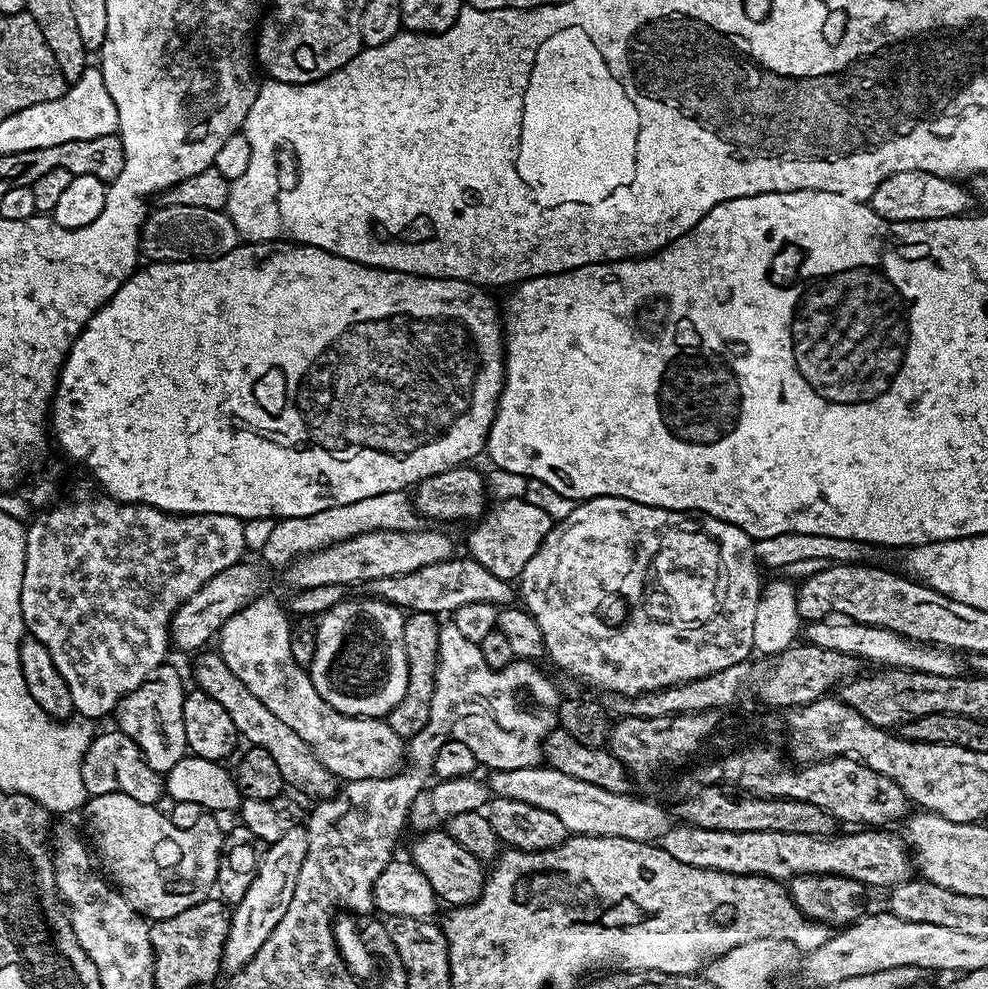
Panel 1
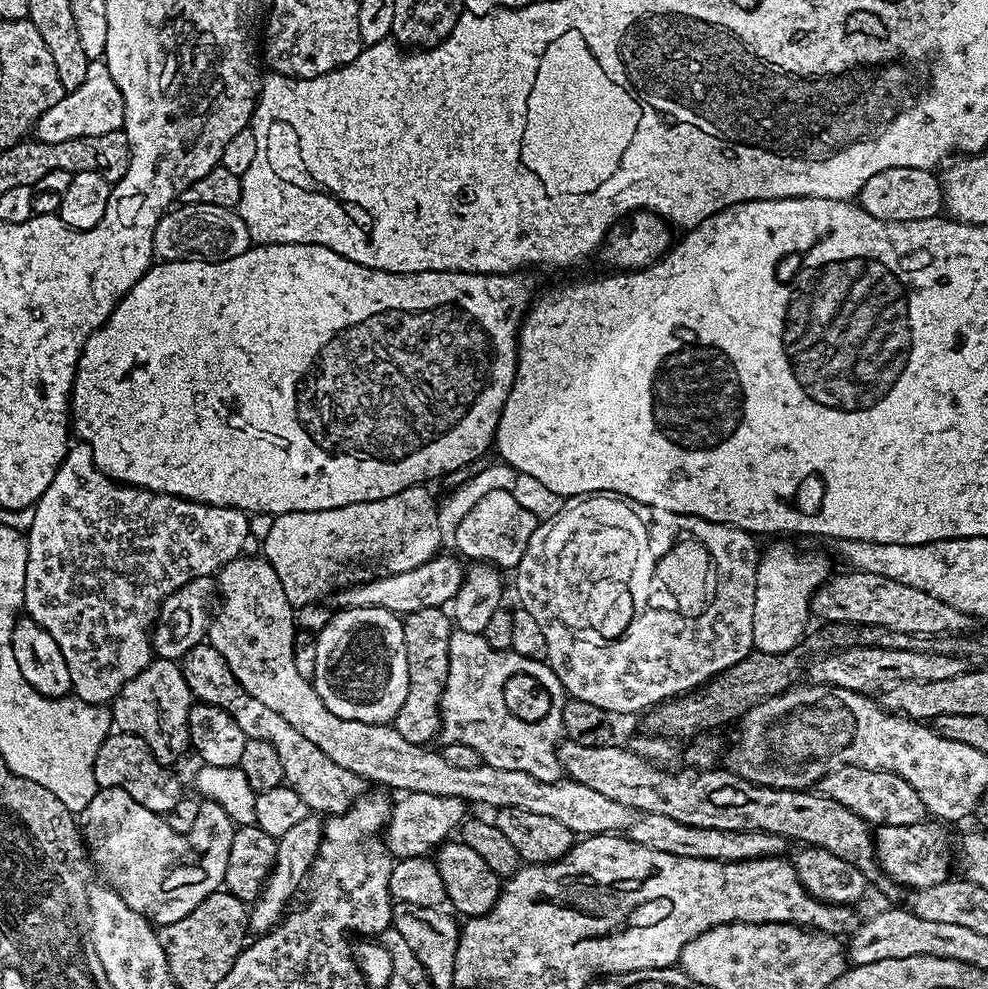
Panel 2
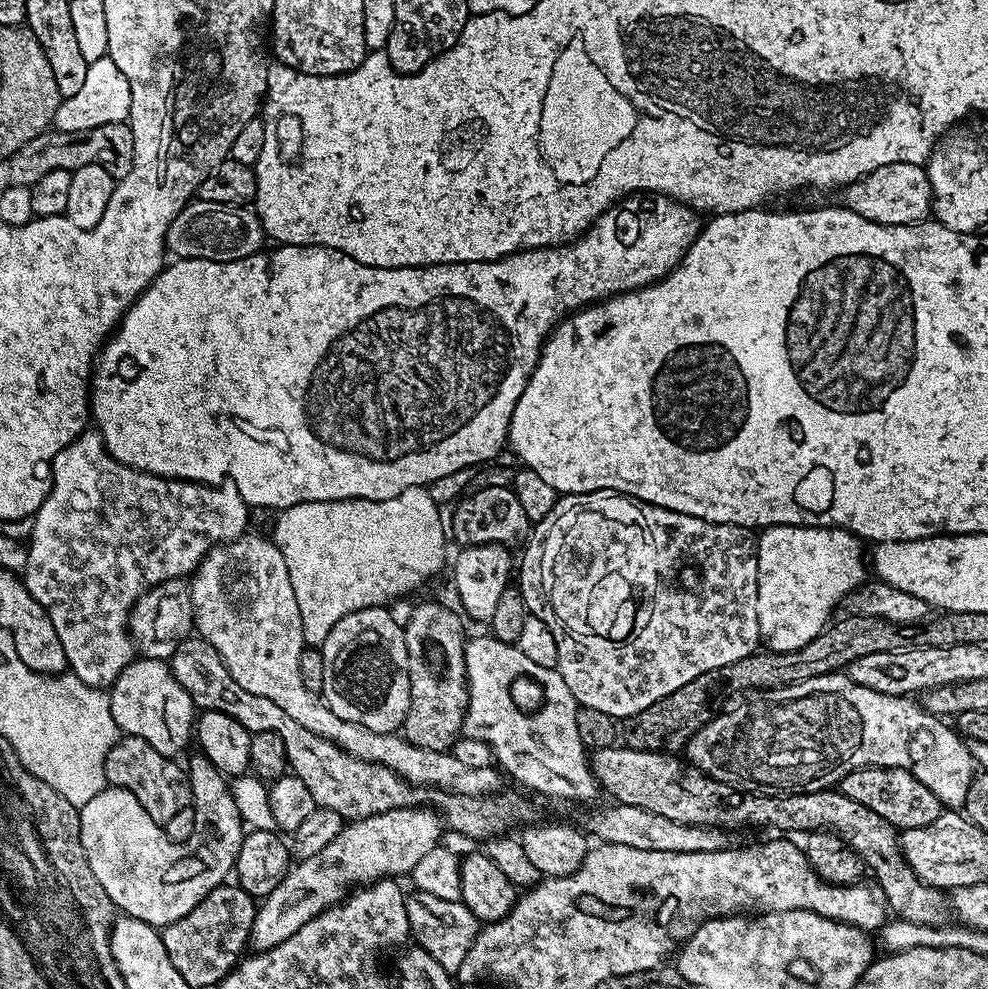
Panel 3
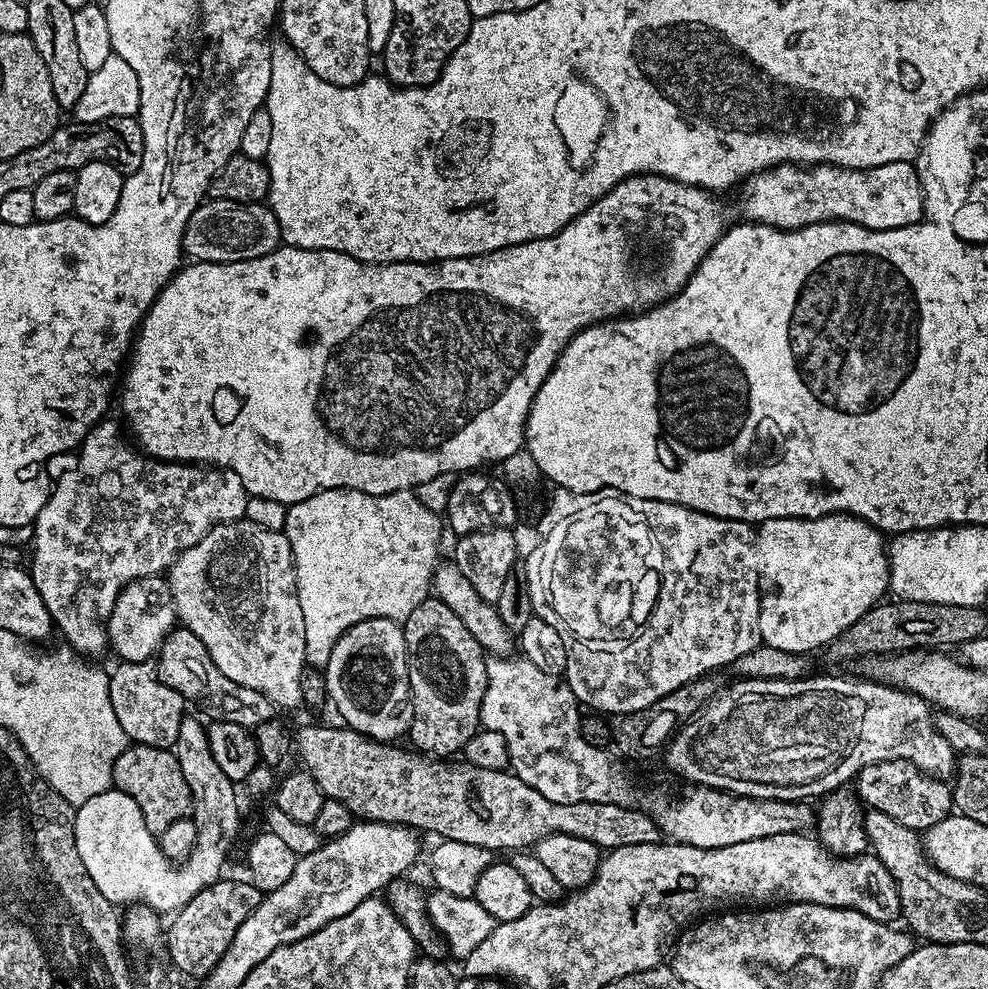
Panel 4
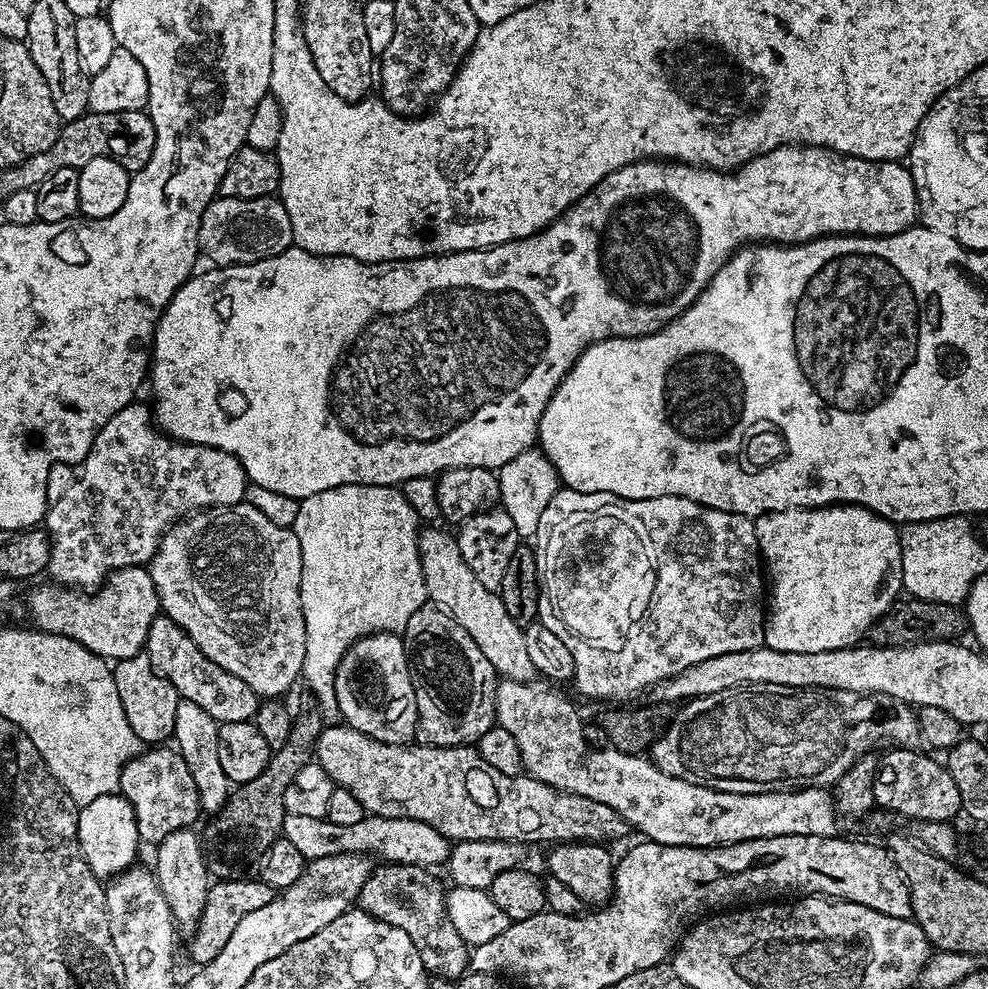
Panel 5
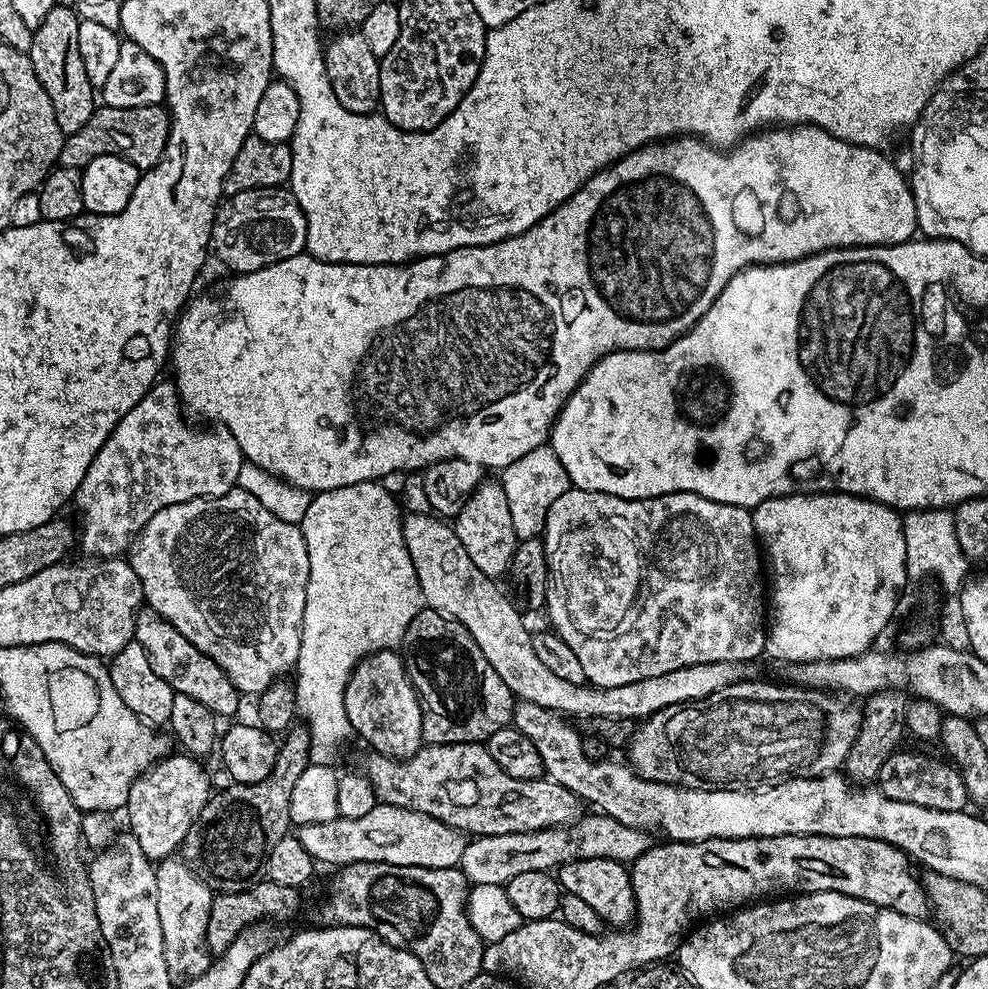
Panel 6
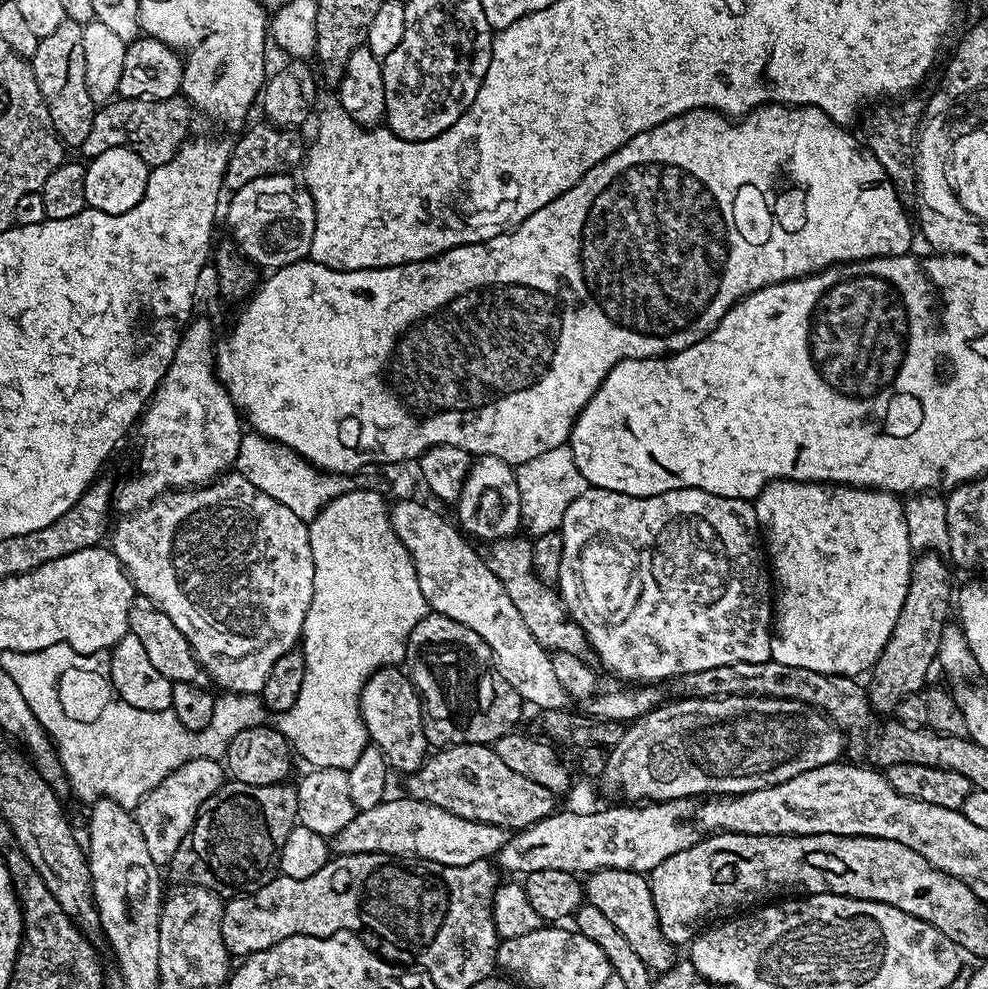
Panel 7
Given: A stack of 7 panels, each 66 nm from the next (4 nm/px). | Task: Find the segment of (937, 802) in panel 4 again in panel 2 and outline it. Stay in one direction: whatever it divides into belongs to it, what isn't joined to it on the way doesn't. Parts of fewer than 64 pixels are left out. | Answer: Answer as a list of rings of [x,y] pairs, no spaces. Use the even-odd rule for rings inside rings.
[[[843,764],[838,770],[821,778],[818,791],[820,795],[829,796],[834,802],[846,806],[846,810],[858,814],[872,826],[910,826],[921,823],[926,816],[926,809],[922,798],[918,798],[918,792],[893,772]]]

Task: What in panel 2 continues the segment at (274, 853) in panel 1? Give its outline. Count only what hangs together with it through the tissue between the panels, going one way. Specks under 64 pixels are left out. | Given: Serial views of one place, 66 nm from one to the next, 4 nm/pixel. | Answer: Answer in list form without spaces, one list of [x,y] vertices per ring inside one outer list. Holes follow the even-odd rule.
[[[309,814],[302,819],[302,822],[295,823],[286,834],[282,834],[276,842],[276,857],[274,866],[264,889],[260,896],[251,905],[248,918],[249,929],[253,933],[263,934],[270,932],[279,923],[281,916],[285,913],[284,906],[291,900],[292,895],[300,888],[300,883],[312,871],[312,863],[320,853],[320,842],[322,839],[322,820],[319,815]]]

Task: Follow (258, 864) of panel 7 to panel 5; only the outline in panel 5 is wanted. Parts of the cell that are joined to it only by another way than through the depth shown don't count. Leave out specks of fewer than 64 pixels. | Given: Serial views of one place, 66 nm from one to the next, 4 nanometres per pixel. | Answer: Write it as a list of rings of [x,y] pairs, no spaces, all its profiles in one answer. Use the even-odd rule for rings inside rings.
[[[309,702],[295,706],[290,734],[282,746],[273,751],[268,760],[268,768],[256,779],[243,785],[229,795],[228,801],[220,811],[211,817],[208,829],[202,832],[204,845],[204,863],[217,881],[239,880],[248,867],[255,865],[270,850],[270,846],[281,839],[284,831],[285,787],[290,786],[294,775],[303,766],[313,763],[315,757],[316,737],[326,727],[324,709],[320,704]]]

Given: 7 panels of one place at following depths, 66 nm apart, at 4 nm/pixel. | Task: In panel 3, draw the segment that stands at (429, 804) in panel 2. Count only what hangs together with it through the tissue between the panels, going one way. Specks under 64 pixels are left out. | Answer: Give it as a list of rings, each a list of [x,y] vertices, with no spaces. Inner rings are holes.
[[[428,806],[395,808],[389,812],[367,816],[364,820],[345,823],[338,838],[334,838],[334,842],[330,842],[330,846],[326,846],[326,850],[289,867],[288,873],[279,886],[269,896],[263,897],[261,904],[264,905],[261,908],[259,905],[252,917],[251,947],[263,950],[278,946],[278,942],[286,942],[286,938],[290,938],[295,932],[302,930],[302,926],[306,922],[310,922],[315,916],[321,916],[325,908],[331,908],[332,905],[341,903],[345,899],[346,893],[353,887],[352,883],[356,883],[356,886],[367,886],[385,878],[400,878],[403,872],[404,875],[411,874],[414,866],[418,866],[420,859],[426,854],[430,854],[430,850],[434,850],[441,843],[440,824],[442,828],[441,813]]]

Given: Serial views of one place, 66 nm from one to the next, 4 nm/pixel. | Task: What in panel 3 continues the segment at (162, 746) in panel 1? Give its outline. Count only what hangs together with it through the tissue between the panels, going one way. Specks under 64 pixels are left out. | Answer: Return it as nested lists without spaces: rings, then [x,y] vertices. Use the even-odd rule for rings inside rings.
[[[133,659],[118,674],[110,689],[112,713],[117,729],[124,736],[142,738],[158,754],[179,757],[194,732],[194,705],[192,696],[174,678],[171,667],[163,660]]]

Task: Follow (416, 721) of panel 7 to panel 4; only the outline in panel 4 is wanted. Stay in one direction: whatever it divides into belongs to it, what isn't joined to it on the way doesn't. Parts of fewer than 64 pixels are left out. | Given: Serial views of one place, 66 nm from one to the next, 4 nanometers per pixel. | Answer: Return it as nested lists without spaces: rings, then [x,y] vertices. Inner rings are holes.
[[[370,618],[358,622],[354,626],[350,626],[350,630],[346,630],[338,638],[338,642],[334,646],[334,650],[330,654],[328,663],[323,669],[324,682],[327,688],[327,699],[330,701],[331,707],[336,707],[336,712],[341,716],[343,723],[351,728],[353,732],[361,732],[363,736],[370,740],[378,740],[381,742],[399,741],[399,736],[403,737],[407,733],[410,722],[412,721],[412,687],[408,681],[408,651],[406,650],[406,638],[404,637],[403,627],[397,621],[387,620],[386,618]]]

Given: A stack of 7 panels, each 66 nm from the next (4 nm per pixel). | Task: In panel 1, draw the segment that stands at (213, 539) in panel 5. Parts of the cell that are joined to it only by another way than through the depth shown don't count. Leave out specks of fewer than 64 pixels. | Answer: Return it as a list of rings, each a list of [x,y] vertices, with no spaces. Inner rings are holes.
[[[267,594],[257,596],[220,627],[220,657],[234,670],[238,682],[242,682],[270,714],[282,718],[282,722],[314,750],[318,762],[341,781],[391,776],[401,767],[400,759],[405,759],[405,741],[390,730],[387,719],[347,716],[324,701],[322,694],[314,690],[311,675],[291,657],[293,625],[288,619],[283,603],[275,604]],[[547,766],[493,771],[491,776],[492,796],[514,798],[518,802],[530,802],[530,806],[538,806],[540,810],[550,810],[550,814],[556,815],[562,821],[562,826],[566,826],[572,834],[652,842],[670,827],[667,814],[656,805],[659,803],[651,799],[602,790],[602,786],[590,786],[590,782],[570,778],[570,774],[562,774]],[[639,798],[644,800],[639,800]]]

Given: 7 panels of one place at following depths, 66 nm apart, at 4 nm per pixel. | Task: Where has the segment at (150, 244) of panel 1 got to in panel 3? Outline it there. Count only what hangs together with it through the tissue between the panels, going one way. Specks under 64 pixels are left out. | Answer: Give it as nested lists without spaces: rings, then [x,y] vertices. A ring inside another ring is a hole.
[[[199,198],[189,202],[174,218],[174,222],[170,222],[166,237],[167,251],[177,260],[230,262],[261,251],[264,243],[264,228],[251,207],[225,206]]]

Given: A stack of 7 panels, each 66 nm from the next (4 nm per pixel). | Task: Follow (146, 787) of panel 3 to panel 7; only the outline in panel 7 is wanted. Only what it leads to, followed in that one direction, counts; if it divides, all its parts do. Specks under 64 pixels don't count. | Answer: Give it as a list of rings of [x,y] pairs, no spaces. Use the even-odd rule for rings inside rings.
[[[198,758],[186,762],[178,770],[174,770],[150,794],[140,800],[140,805],[134,809],[136,825],[142,830],[142,838],[146,838],[146,850],[150,850],[150,858],[158,866],[165,866],[171,860],[177,859],[180,844],[192,831],[194,808],[184,804],[192,796],[192,788],[208,788],[204,790],[219,789],[226,780],[226,768],[223,763],[207,758]]]

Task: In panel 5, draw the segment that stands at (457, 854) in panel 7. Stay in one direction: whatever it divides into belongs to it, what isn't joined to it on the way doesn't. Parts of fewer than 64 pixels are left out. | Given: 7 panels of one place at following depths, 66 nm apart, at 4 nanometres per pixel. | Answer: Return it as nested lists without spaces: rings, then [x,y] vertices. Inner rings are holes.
[[[287,814],[284,819],[282,836],[302,853],[305,861],[331,856],[371,854],[373,857],[381,856],[381,861],[394,864],[432,866],[428,864],[443,865],[450,851],[448,837],[434,830],[434,826],[426,826],[426,822],[406,818],[365,815],[364,820],[354,822],[354,826],[338,826],[326,818],[319,820],[318,818],[306,818],[302,814]]]

